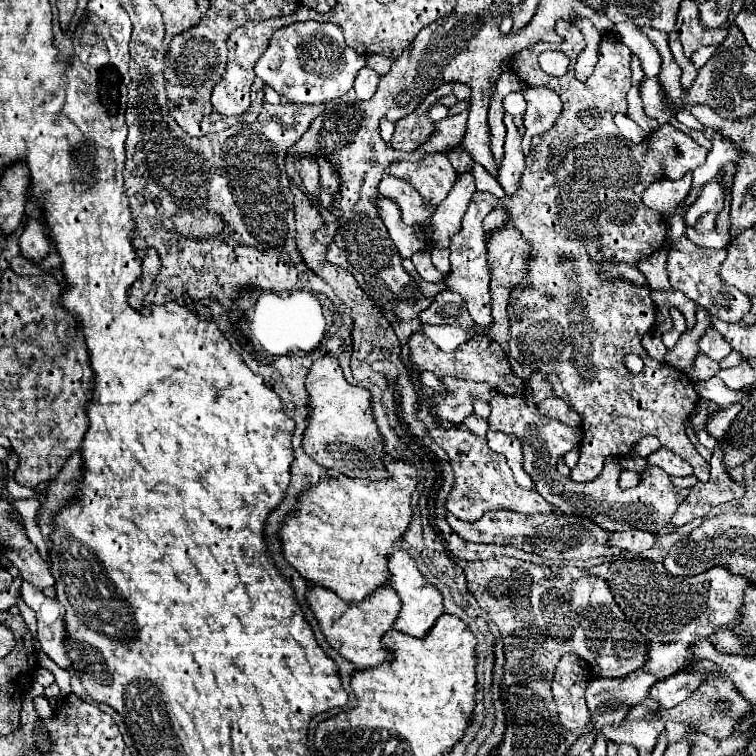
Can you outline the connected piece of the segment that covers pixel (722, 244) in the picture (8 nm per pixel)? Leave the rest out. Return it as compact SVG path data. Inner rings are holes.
M687 227L687 237L695 245L699 243L701 247L709 247L709 249L725 249L729 245L729 241L731 241L731 235L729 233L717 233L717 231L713 231L713 233L699 235L699 233L693 231L693 227Z

